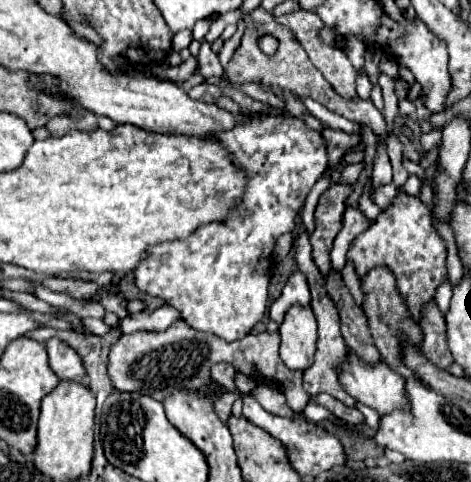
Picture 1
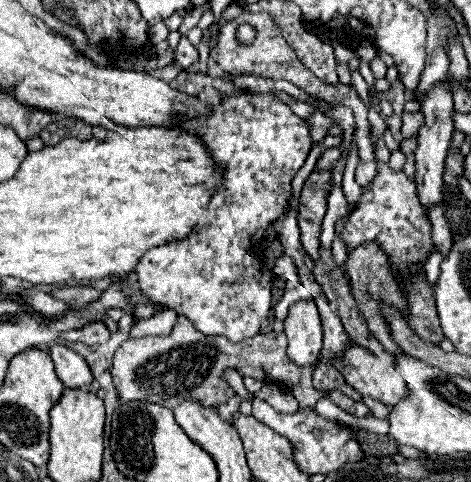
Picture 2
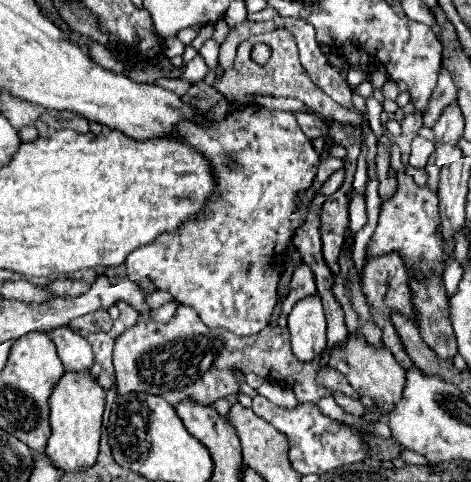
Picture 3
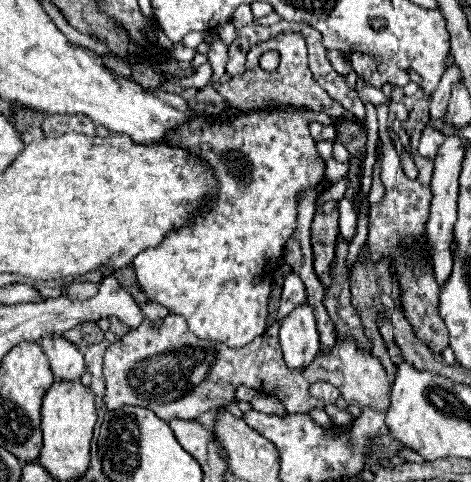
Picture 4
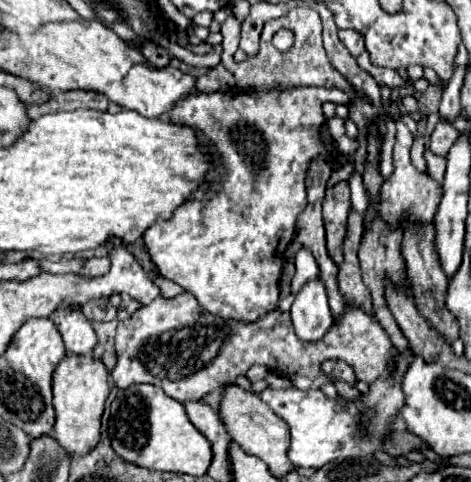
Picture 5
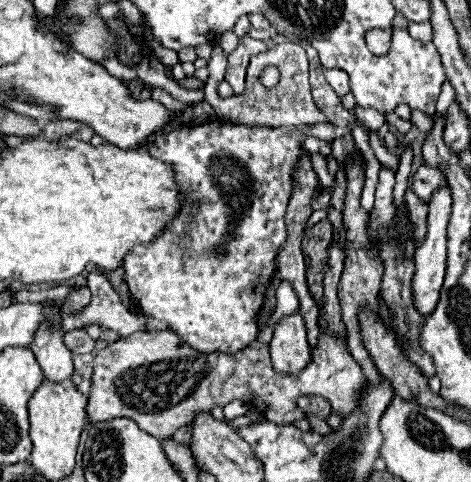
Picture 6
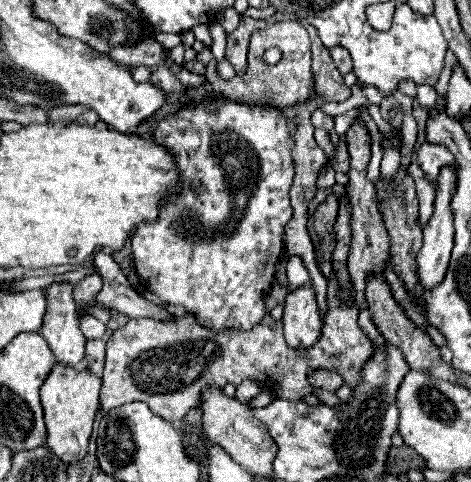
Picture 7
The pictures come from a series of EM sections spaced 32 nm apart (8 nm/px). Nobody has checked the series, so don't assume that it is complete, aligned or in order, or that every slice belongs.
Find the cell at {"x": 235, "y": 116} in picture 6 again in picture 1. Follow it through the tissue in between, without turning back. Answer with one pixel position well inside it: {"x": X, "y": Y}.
{"x": 291, "y": 70}

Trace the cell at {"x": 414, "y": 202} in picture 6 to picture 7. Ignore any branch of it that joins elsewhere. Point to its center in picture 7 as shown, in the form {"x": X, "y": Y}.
{"x": 426, "y": 191}

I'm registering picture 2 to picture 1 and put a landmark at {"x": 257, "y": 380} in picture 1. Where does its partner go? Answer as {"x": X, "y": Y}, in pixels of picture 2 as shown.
{"x": 264, "y": 380}

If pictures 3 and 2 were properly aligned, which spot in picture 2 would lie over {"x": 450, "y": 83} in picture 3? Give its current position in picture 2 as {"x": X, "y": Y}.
{"x": 438, "y": 56}

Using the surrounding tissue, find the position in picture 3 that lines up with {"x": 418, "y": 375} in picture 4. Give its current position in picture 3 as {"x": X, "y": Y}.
{"x": 427, "y": 379}

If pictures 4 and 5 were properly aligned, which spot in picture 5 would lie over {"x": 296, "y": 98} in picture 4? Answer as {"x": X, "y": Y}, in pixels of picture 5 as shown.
{"x": 309, "y": 76}

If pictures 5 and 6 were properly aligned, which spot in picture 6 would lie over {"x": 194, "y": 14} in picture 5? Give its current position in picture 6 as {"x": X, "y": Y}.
{"x": 180, "y": 48}

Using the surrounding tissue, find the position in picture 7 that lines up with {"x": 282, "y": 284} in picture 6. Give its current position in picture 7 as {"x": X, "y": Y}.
{"x": 291, "y": 262}

